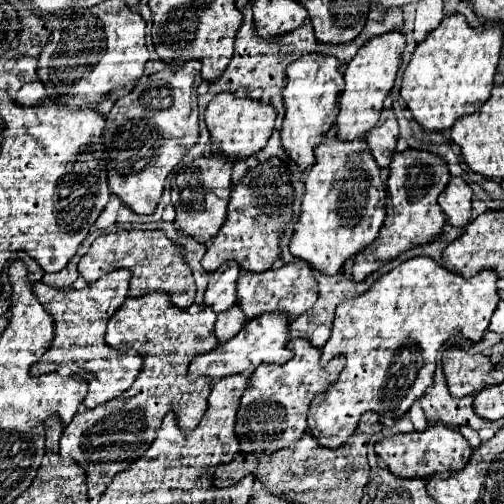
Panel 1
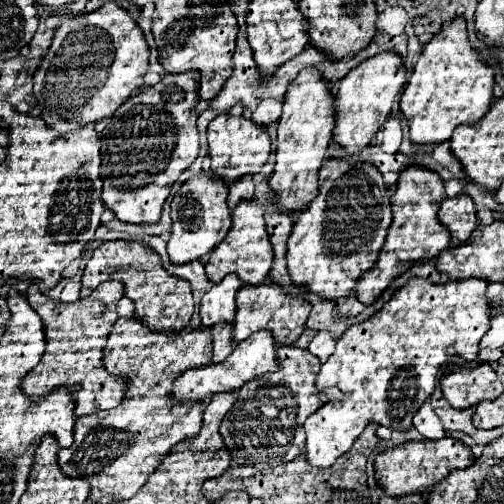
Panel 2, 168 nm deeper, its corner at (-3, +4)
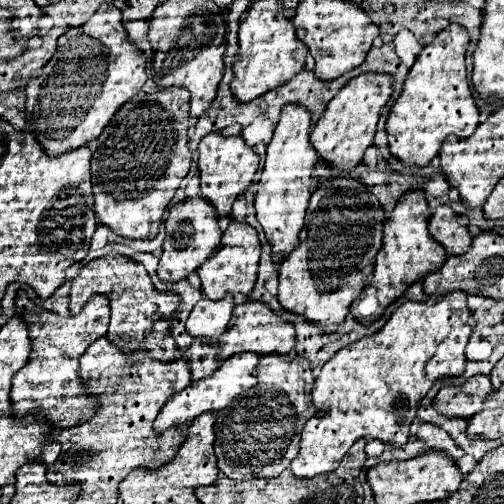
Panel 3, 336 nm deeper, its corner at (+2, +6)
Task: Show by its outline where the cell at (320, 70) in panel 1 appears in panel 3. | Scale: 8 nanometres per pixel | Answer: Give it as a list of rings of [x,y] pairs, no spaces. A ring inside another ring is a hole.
[[[286,106],[280,114],[280,122],[268,144],[266,164],[258,182],[256,194],[256,218],[266,232],[266,240],[272,246],[272,260],[282,262],[300,244],[300,230],[304,226],[304,212],[312,196],[312,170],[318,162],[316,150],[310,144],[310,116],[304,108]]]

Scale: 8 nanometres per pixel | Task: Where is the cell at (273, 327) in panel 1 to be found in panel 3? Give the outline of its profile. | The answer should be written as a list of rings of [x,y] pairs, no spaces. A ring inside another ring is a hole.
[[[252,352],[236,354],[228,360],[224,360],[222,366],[212,376],[192,382],[190,388],[184,388],[184,392],[178,392],[176,396],[172,396],[172,400],[168,400],[168,404],[164,404],[162,412],[158,414],[158,418],[154,422],[156,434],[160,436],[168,428],[186,428],[196,416],[200,416],[204,412],[224,410],[236,396],[240,396],[244,390],[248,390],[256,384],[256,378],[252,376],[252,372],[258,366],[258,362],[260,362],[260,356],[252,356]]]

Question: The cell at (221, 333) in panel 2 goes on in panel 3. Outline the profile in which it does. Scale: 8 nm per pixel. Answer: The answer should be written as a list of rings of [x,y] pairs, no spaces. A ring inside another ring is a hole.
[[[194,340],[192,346],[182,352],[182,358],[190,362],[192,380],[202,380],[206,376],[212,376],[214,370],[220,368],[220,362],[216,360],[216,346],[204,344],[204,340]]]

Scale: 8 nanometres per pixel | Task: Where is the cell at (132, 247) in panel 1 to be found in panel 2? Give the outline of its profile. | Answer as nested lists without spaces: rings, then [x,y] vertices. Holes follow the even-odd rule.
[[[109,240],[101,242],[99,248],[93,250],[85,270],[83,270],[83,288],[81,296],[89,296],[95,286],[105,280],[121,280],[125,284],[125,296],[135,302],[135,316],[141,318],[153,330],[181,330],[189,324],[193,314],[193,292],[187,280],[171,276],[159,258],[159,254],[143,244],[131,240]]]

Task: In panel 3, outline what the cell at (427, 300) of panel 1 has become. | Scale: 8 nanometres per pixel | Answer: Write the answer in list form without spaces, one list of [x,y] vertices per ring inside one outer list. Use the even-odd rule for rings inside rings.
[[[452,292],[452,296],[436,300],[434,306],[404,302],[380,332],[342,348],[320,368],[312,388],[318,416],[302,428],[300,452],[290,462],[296,478],[334,472],[348,448],[360,438],[376,438],[394,446],[408,442],[416,404],[436,380],[464,372],[464,348],[472,334],[466,298],[464,292]]]

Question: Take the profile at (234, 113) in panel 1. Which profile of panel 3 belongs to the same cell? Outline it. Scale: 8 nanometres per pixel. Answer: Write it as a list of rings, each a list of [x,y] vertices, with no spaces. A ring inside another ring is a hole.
[[[214,132],[204,136],[204,140],[198,146],[198,170],[200,170],[200,196],[216,208],[218,216],[230,216],[234,200],[240,198],[254,180],[254,174],[258,170],[258,154],[246,146],[242,136],[224,138],[222,134]]]

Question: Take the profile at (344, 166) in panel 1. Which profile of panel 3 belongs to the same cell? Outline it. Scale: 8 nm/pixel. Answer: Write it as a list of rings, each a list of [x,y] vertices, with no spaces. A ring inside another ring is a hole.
[[[330,178],[320,182],[318,190],[310,198],[310,206],[304,218],[304,230],[300,232],[298,248],[288,256],[288,260],[278,266],[278,302],[284,310],[300,314],[306,322],[320,326],[322,334],[336,332],[350,312],[350,304],[368,284],[368,276],[374,272],[374,258],[382,246],[382,228],[384,228],[384,210],[380,202],[368,188],[356,180]]]

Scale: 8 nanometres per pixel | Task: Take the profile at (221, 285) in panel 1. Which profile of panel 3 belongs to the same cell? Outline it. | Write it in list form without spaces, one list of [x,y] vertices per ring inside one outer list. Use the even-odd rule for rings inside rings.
[[[234,296],[224,300],[202,298],[186,320],[186,332],[194,338],[218,338],[230,324],[234,308]]]

